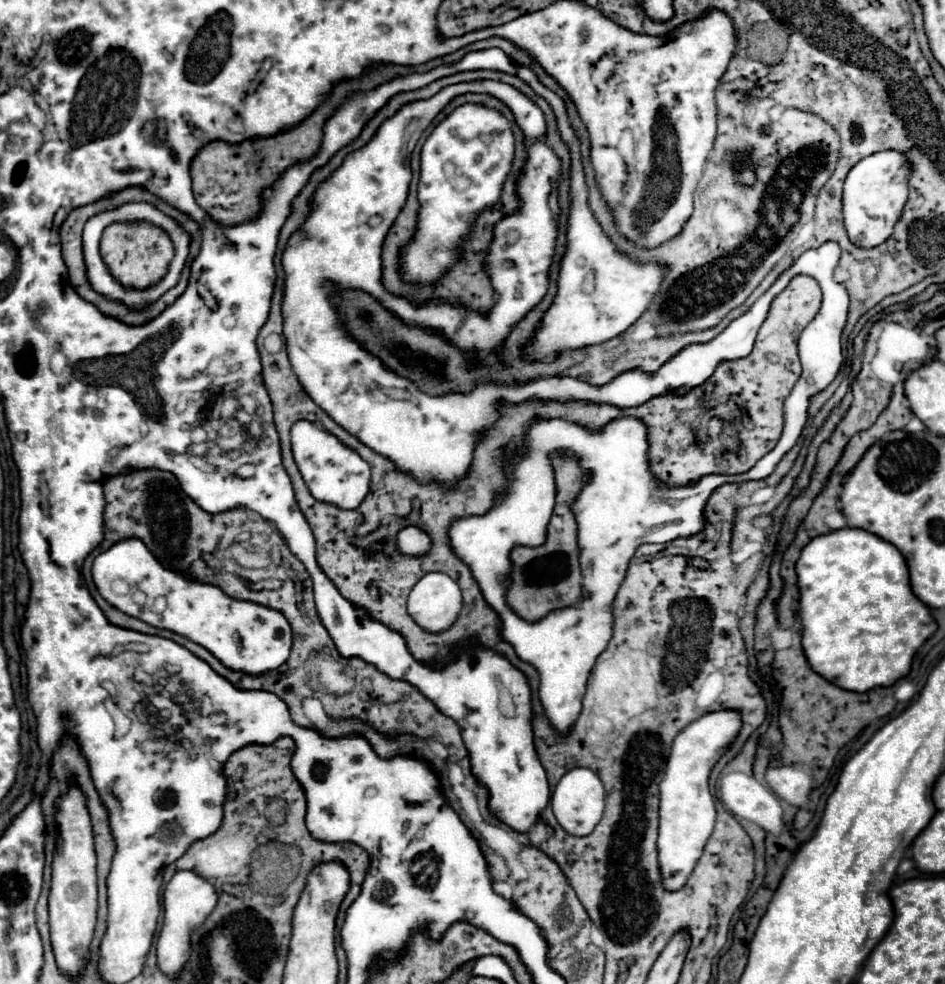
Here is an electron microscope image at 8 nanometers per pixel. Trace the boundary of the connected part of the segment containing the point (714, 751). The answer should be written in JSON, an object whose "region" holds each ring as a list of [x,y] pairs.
{"region":[[[714,711],[702,715],[698,721],[690,723],[674,739],[672,753],[668,757],[668,767],[660,783],[660,827],[658,827],[658,867],[662,877],[662,887],[666,891],[678,891],[686,885],[690,873],[694,871],[698,859],[702,857],[704,845],[714,829],[716,807],[710,795],[708,777],[714,763],[728,751],[730,743],[740,731],[738,713]]]}

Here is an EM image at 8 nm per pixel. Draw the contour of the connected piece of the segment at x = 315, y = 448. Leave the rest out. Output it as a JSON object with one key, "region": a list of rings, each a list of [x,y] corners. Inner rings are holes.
{"region":[[[310,421],[294,423],[292,453],[310,493],[316,499],[338,505],[342,509],[356,509],[358,507],[356,503],[362,503],[362,499],[366,497],[370,485],[370,465],[366,463],[366,473],[364,473],[364,459],[354,450],[344,447],[344,444],[332,433],[326,433],[320,425],[314,425]]]}

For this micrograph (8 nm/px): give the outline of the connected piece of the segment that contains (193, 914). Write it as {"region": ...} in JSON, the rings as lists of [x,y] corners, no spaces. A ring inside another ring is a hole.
{"region":[[[178,871],[170,883],[164,889],[164,925],[156,943],[156,949],[162,949],[162,957],[170,957],[170,961],[188,961],[190,959],[190,947],[192,947],[192,933],[196,931],[196,927],[200,927],[206,917],[212,913],[212,909],[216,907],[218,895],[216,889],[210,881],[206,881],[204,877],[196,875],[194,871]]]}

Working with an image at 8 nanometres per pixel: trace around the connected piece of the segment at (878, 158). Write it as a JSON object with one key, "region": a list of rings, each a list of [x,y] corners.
{"region":[[[894,149],[868,155],[850,169],[844,183],[842,211],[848,237],[854,245],[870,249],[884,243],[892,235],[892,229],[902,215],[904,203],[908,201],[910,175],[912,175],[910,159],[906,157],[906,153]]]}

